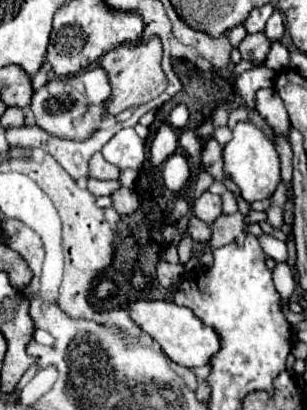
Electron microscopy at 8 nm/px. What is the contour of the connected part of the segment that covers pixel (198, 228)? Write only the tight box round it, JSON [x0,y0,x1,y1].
[188,215,210,241]

